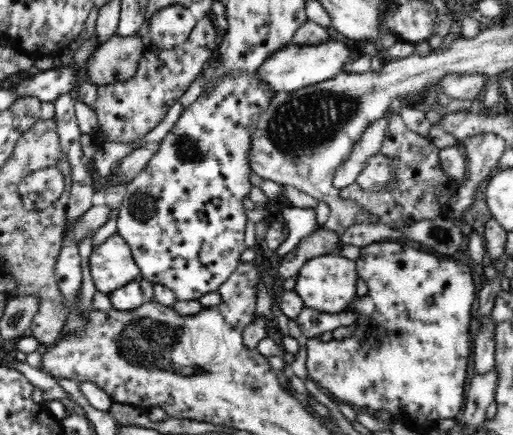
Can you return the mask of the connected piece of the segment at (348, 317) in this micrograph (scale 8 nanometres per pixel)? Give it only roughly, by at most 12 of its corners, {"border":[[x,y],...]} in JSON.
{"border":[[305,307],[295,320],[304,338],[356,325],[358,310],[327,314]]}

